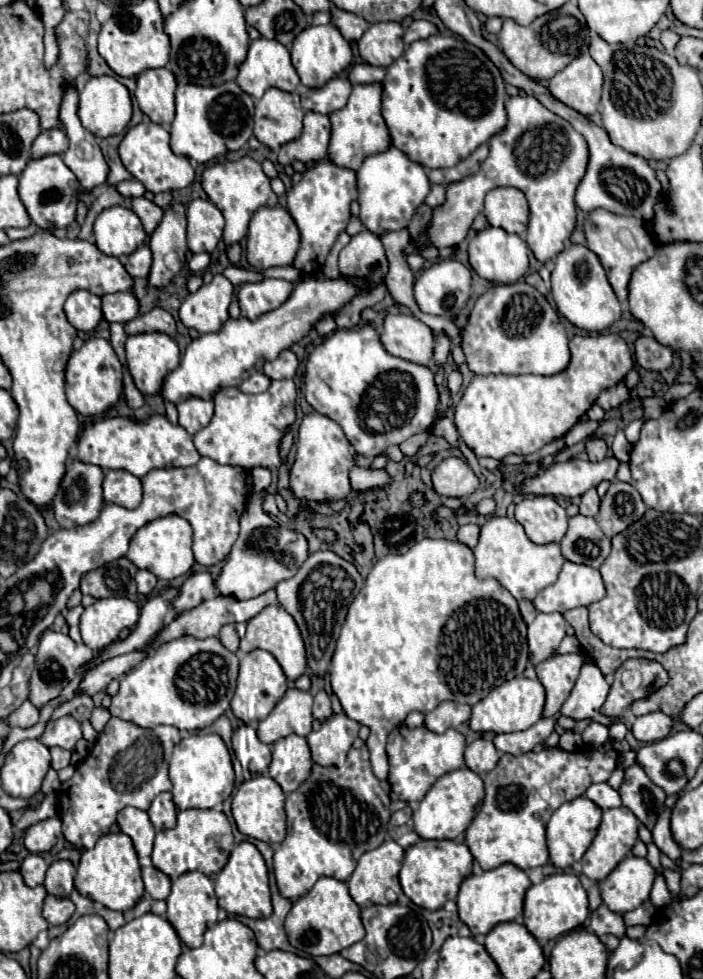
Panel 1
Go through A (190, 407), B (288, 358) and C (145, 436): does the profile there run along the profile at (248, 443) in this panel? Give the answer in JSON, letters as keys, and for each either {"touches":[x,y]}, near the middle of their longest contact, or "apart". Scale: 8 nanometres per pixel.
{"A":{"touches":[209,420]},"B":{"touches":[281,378]},"C":{"touches":[195,446]}}

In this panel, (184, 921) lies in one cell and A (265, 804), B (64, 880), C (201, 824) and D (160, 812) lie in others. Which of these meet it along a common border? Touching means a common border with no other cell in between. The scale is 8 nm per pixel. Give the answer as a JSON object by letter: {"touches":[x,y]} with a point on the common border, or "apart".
{"A":"apart","B":"apart","C":{"touches":[193,870]},"D":"apart"}

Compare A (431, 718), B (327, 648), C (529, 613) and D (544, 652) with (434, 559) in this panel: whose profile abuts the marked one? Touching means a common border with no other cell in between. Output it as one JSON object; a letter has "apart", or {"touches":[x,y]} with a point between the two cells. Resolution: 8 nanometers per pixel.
{"A":{"touches":[448,700]},"B":{"touches":[343,624]},"C":{"touches":[521,614]},"D":{"touches":[528,644]}}

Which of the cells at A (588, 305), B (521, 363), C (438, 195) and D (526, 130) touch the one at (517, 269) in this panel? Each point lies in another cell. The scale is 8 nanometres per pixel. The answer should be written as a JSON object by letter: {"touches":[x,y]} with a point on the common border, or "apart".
{"A":"apart","B":{"touches":[510,283]},"C":"apart","D":{"touches":[526,243]}}

